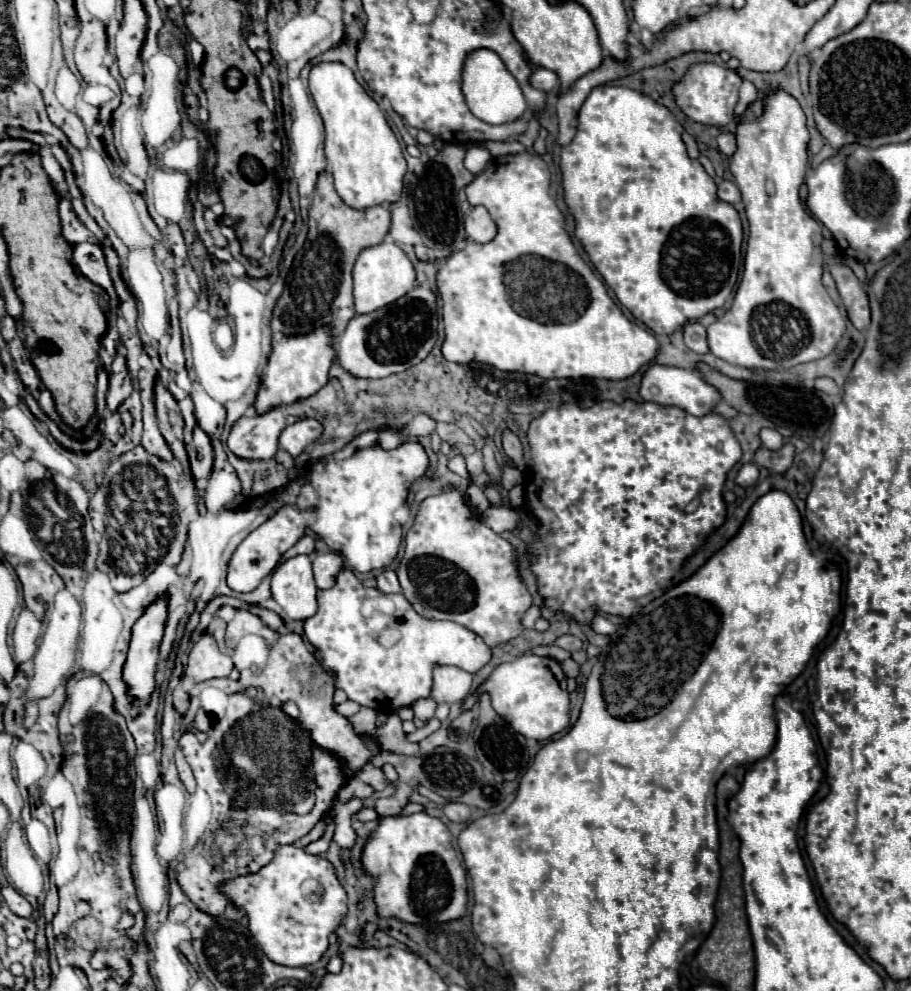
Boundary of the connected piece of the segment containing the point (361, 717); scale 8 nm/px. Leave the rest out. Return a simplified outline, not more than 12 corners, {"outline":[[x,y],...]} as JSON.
{"outline":[[362,707],[350,723],[360,733],[374,731],[374,709]]}

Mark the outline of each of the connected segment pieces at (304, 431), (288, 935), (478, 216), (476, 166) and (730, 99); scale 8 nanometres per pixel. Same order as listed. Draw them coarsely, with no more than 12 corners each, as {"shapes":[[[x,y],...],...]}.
{"shapes":[[[300,419],[280,435],[294,459],[322,437],[322,423]],[[284,845],[226,883],[278,965],[328,949],[346,891],[330,861]],[[474,207],[464,221],[466,235],[488,243],[496,223],[486,207]],[[486,147],[466,149],[464,165],[474,175],[486,167],[492,155]],[[696,63],[672,87],[696,123],[732,121],[742,79]]]}

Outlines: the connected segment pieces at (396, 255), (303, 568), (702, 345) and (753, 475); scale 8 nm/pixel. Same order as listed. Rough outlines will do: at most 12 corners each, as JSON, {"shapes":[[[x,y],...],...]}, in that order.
{"shapes":[[[398,245],[364,249],[354,263],[356,313],[394,303],[416,283]],[[311,556],[274,569],[272,597],[290,619],[316,613]],[[684,327],[684,343],[694,353],[708,353],[706,329]],[[754,463],[742,465],[736,475],[740,487],[752,487],[758,479]]]}

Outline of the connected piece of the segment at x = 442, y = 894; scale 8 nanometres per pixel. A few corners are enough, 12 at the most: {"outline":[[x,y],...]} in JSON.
{"outline":[[428,813],[380,819],[362,849],[382,919],[466,913],[452,833]]}

